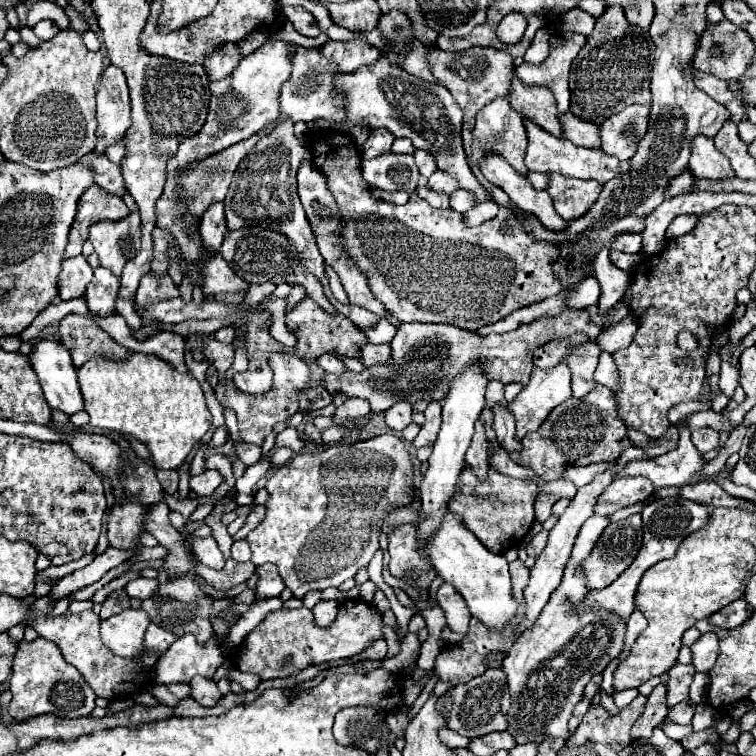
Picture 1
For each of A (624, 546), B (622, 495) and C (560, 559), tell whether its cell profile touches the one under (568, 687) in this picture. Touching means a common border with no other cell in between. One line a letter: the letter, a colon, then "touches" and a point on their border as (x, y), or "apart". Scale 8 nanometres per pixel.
A: touches (588, 555)
B: touches (600, 515)
C: touches (562, 576)

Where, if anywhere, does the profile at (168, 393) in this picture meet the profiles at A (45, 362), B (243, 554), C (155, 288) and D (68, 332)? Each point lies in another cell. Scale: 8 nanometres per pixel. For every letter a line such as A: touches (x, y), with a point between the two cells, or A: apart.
A: touches (80, 388)
B: apart
C: apart
D: touches (106, 357)

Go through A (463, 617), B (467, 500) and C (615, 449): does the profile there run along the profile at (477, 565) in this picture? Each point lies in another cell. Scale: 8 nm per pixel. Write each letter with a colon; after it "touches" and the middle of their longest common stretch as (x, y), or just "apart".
A: touches (461, 595)
B: touches (474, 533)
C: apart

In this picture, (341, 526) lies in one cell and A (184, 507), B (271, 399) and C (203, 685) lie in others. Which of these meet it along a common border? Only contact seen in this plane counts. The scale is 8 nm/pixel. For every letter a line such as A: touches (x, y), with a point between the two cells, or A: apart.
A: apart
B: apart
C: apart

